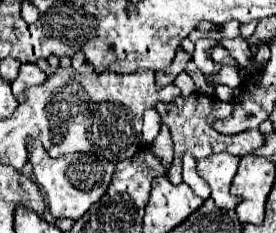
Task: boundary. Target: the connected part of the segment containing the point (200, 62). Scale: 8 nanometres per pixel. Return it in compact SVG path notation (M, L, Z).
M198 40L196 42L196 50L194 50L194 64L204 72L206 78L212 78L214 74L214 62L210 58L210 52L212 52L212 46L216 46L218 42L216 40Z

